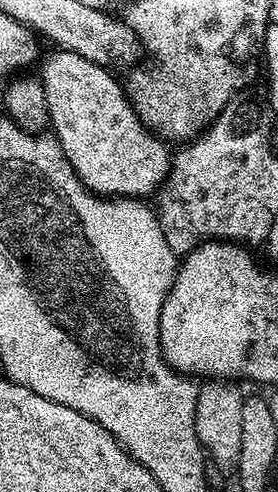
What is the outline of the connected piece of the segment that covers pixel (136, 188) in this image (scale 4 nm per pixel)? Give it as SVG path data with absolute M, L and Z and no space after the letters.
M54 48L51 51L40 73L44 96L47 97L47 112L50 114L49 125L61 143L67 160L77 172L78 179L86 185L87 190L99 196L141 199L146 196L142 194L153 195L170 172L172 154L169 149L166 151L167 143L151 133L138 118L131 99L128 96L126 99L121 84L110 75L113 73L107 67L98 66L92 60L84 60L84 56L71 50Z

